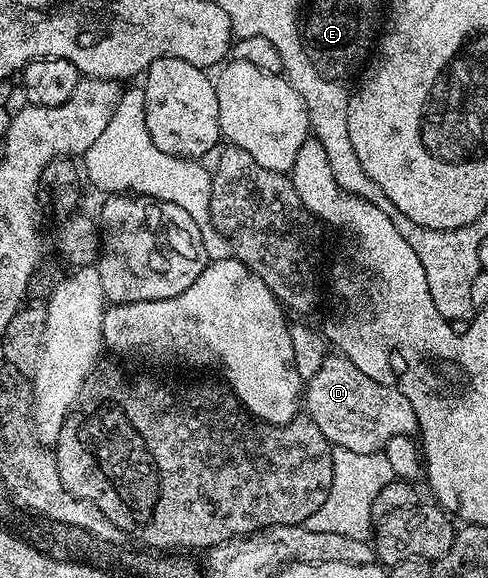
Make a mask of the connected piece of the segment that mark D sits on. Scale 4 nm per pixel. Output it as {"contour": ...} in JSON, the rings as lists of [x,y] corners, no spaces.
{"contour":[[[337,352],[327,353],[322,367],[304,386],[304,410],[314,421],[316,428],[324,432],[331,446],[348,452],[385,451],[392,436],[414,436],[418,433],[416,412],[405,396],[396,388],[364,376],[352,360]]]}

